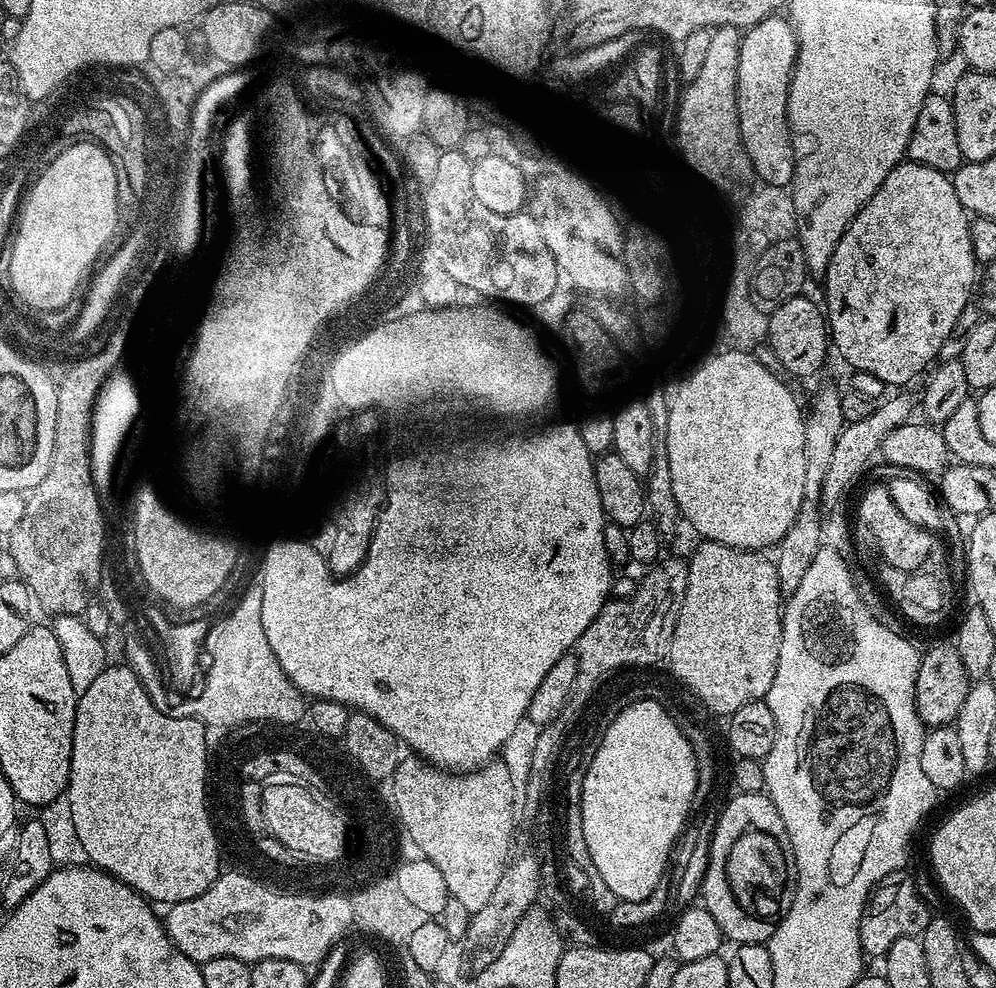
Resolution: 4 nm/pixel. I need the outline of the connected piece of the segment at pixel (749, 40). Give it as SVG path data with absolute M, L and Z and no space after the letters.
M773 14L749 27L740 38L738 54L738 86L736 101L738 102L738 118L740 133L746 154L752 163L753 173L765 184L773 184L783 189L791 185L796 152L792 148L792 133L788 127L788 91L792 81L792 71L796 65L796 30L787 19L780 14Z

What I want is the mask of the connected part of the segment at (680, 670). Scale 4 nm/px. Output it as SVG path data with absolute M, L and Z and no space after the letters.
M704 540L697 546L696 553L686 560L686 594L674 626L666 664L672 667L679 683L696 688L705 709L717 712L721 718L742 710L746 702L764 700L778 670L778 650L784 629L782 597L776 565L764 556L767 555L756 550L731 548L713 540Z

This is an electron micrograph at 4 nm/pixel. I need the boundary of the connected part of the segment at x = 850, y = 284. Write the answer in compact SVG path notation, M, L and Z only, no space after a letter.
M901 162L886 174L886 182L862 206L838 246L834 246L828 268L822 273L830 344L840 351L849 369L874 374L885 386L908 386L904 384L939 357L942 342L956 332L958 318L970 303L968 291L978 284L978 261L970 242L969 223L969 213L958 202L958 194L954 194L952 181L945 173Z

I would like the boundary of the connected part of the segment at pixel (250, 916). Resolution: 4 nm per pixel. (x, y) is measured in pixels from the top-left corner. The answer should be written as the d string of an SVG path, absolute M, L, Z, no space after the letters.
M224 876L219 884L198 894L198 898L173 904L167 912L162 923L172 939L172 947L197 962L233 956L249 962L282 958L316 966L331 950L332 936L348 924L345 900L277 898L263 887L244 882L242 876Z

